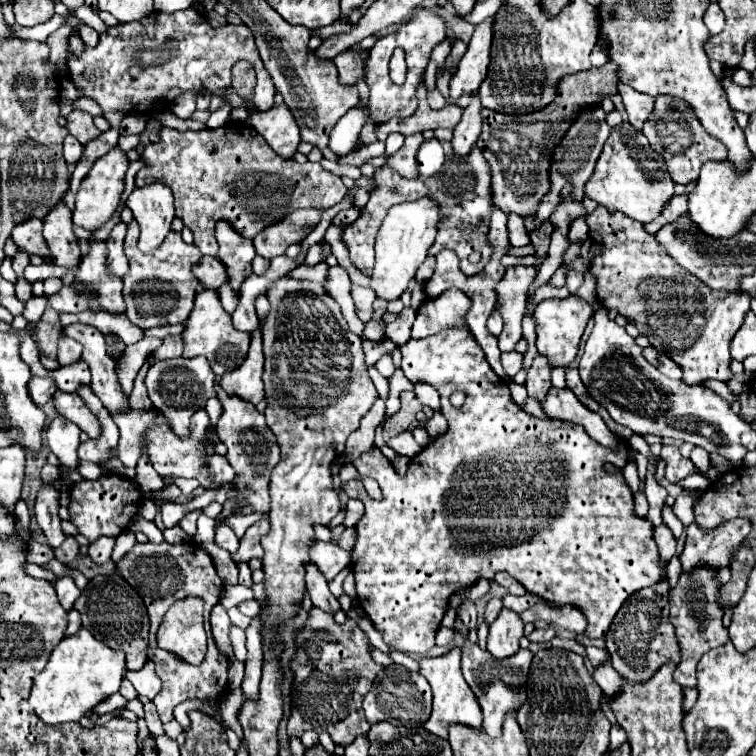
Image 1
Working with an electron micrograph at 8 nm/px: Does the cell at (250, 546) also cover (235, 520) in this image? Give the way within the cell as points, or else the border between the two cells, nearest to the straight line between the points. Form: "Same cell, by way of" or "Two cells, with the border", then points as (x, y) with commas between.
Two cells, with the border (240, 540), (245, 535), (249, 526), (253, 526), (253, 524), (259, 522), (266, 515)

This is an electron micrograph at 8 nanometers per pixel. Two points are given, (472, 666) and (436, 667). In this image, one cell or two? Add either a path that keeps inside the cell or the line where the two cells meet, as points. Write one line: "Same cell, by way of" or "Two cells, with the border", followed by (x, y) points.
Two cells, with the border (461, 649), (463, 676), (479, 701), (479, 706), (482, 710), (482, 727)

